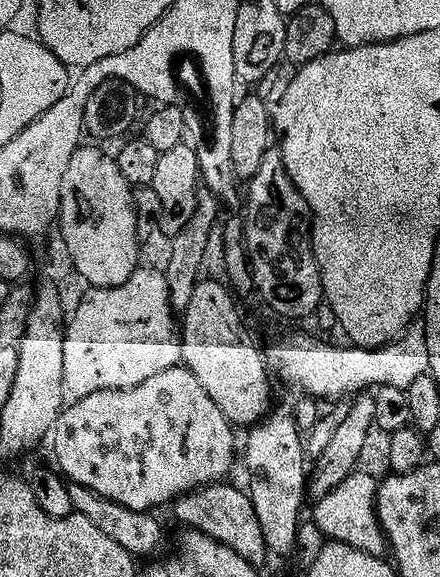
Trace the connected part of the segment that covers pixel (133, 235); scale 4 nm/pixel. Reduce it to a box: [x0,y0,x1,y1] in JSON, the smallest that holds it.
[57,145,140,290]

